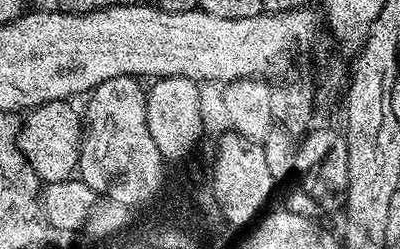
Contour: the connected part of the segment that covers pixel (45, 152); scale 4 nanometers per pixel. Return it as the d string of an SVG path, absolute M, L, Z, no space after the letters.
M58 99L32 107L19 129L19 148L44 184L72 178L79 165L79 144L83 142L84 120L75 112L74 102Z

